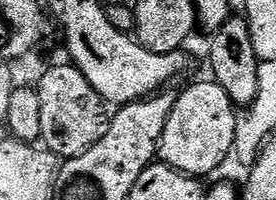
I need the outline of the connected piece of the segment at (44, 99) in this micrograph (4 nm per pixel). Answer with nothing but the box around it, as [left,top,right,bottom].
[37,66,109,160]

